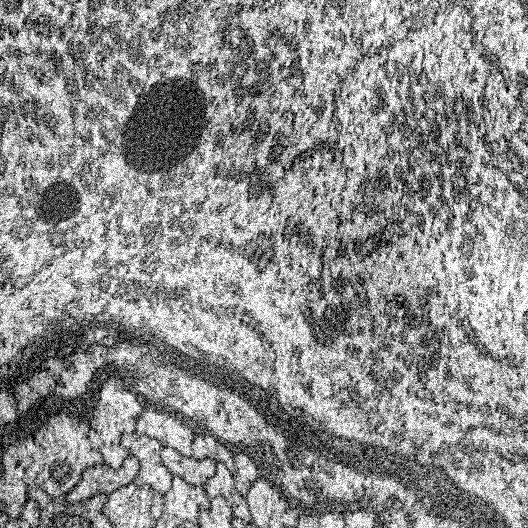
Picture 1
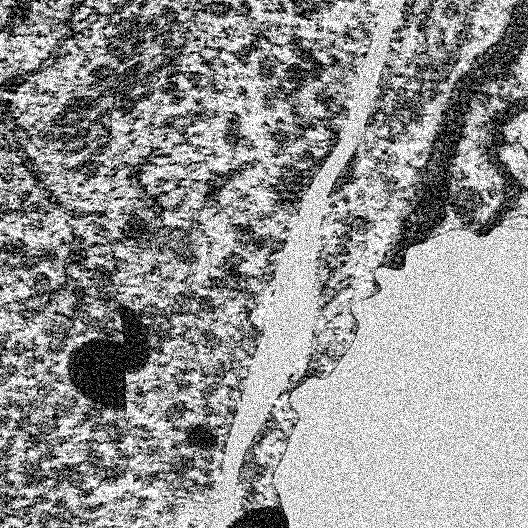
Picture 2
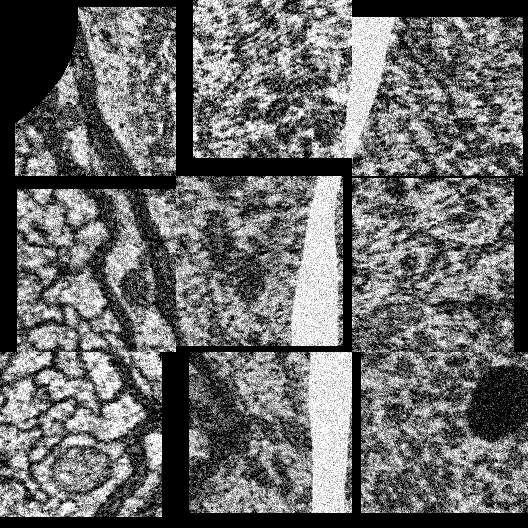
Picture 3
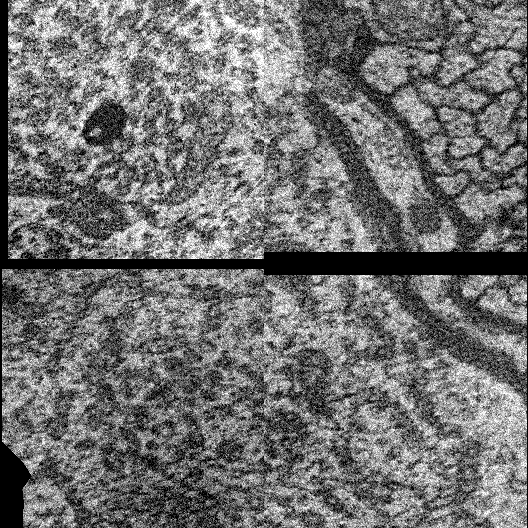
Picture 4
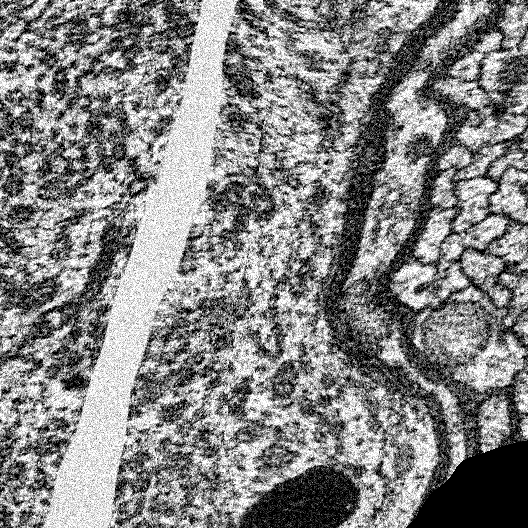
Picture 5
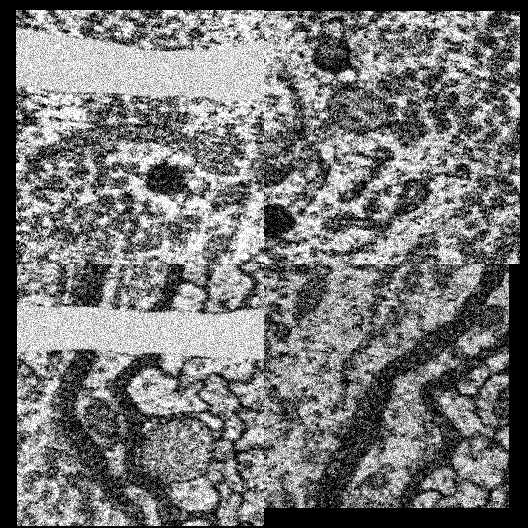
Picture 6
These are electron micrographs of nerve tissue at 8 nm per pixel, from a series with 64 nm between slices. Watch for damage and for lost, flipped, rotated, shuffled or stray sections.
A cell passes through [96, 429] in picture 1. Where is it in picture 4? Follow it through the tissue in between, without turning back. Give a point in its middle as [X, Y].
[385, 69]

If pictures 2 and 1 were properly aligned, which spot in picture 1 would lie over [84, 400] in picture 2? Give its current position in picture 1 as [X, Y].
[142, 103]

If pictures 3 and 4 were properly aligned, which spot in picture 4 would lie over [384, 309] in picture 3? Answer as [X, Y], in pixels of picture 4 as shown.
[186, 197]

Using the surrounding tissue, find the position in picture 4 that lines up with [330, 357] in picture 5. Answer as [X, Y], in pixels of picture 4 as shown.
[291, 2]

